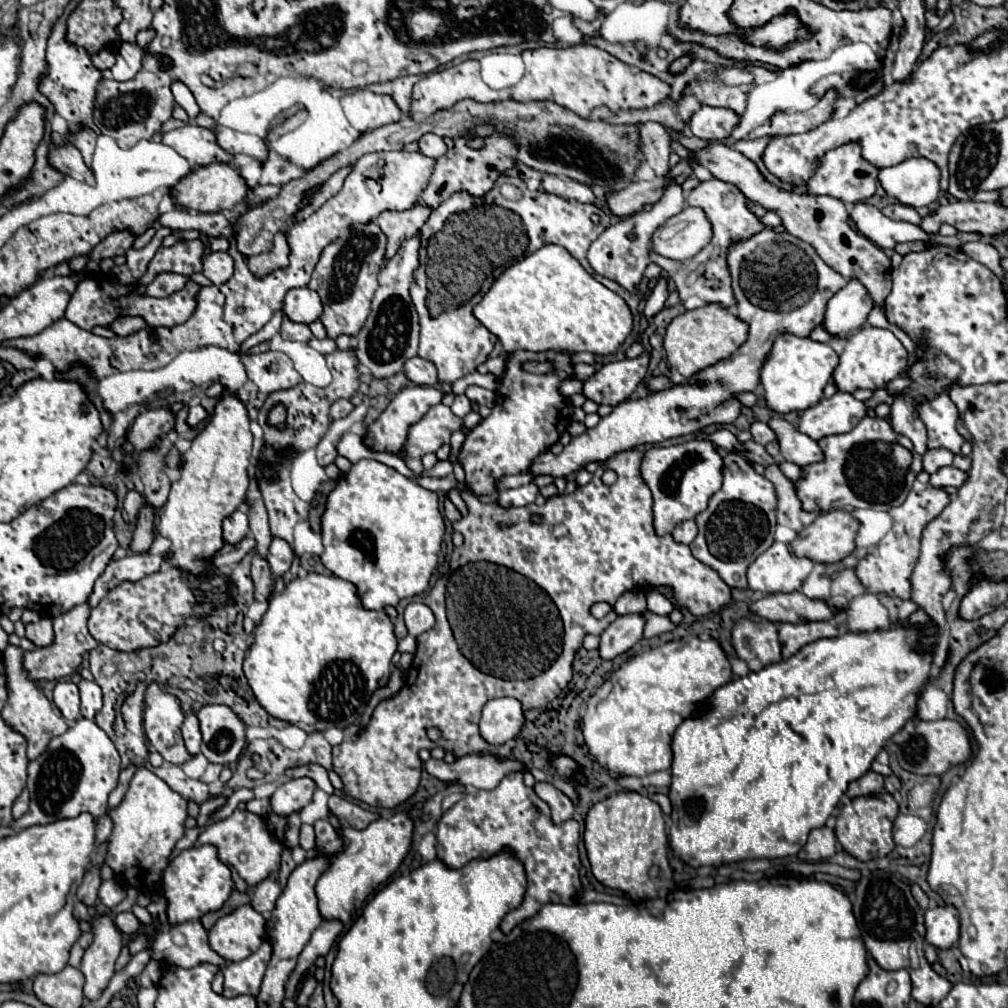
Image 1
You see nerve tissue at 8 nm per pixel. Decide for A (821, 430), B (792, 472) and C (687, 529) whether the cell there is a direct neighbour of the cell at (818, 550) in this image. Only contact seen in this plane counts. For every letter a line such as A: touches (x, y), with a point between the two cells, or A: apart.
A: apart
B: apart
C: apart

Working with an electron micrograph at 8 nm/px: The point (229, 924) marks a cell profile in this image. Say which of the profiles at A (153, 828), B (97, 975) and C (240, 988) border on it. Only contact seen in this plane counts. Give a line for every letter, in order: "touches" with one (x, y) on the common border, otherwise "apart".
A: apart
B: apart
C: touches (249, 954)

